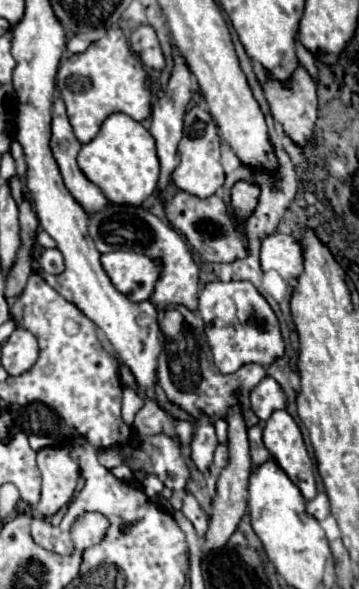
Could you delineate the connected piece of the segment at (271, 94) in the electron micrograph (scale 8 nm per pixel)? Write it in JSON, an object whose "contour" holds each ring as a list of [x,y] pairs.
{"contour":[[[299,67],[293,75],[291,83],[279,83],[279,81],[271,81],[271,77],[267,73],[263,73],[265,81],[263,81],[263,91],[267,97],[267,103],[271,107],[271,113],[275,117],[275,121],[281,123],[283,131],[291,137],[291,141],[297,147],[307,147],[307,143],[313,137],[313,127],[317,121],[317,91],[315,91],[315,83],[309,77],[309,73]]]}

